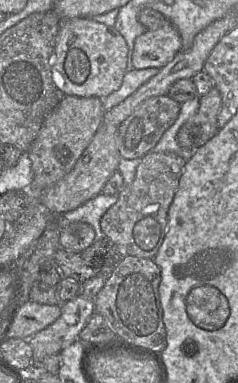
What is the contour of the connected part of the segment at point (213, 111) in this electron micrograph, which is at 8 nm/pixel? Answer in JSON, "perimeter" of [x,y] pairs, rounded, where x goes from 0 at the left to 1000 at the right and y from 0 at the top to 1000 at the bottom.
{"perimeter":[[[899,225],[874,243],[840,253],[836,285],[752,337],[744,371],[761,384],[828,392],[891,358],[920,334],[912,324],[929,285],[929,245]]]}

